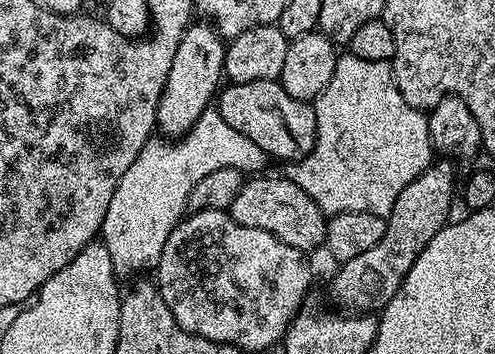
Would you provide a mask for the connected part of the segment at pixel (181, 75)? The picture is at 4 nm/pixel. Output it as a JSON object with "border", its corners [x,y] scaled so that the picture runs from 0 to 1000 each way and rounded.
{"border":[[[394,59],[366,105],[349,184],[341,192],[341,229],[325,263],[313,345],[319,367],[337,387],[368,387],[428,299],[446,237],[453,232],[451,175],[459,147],[455,113],[418,59]]]}

